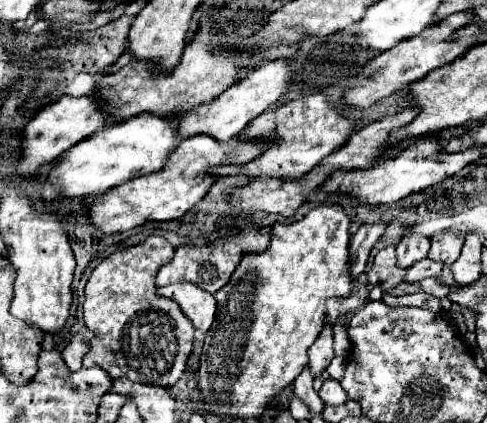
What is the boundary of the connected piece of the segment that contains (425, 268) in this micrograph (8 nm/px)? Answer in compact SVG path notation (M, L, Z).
M424 258L422 262L416 262L414 266L410 266L410 270L406 270L406 282L432 278L432 276L440 274L440 270L442 270L442 262L434 262L430 258Z

